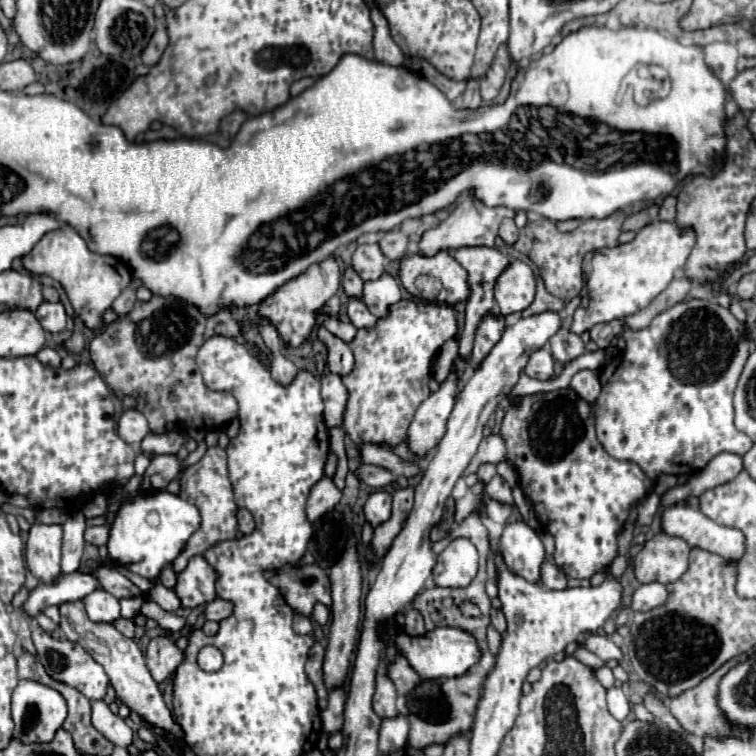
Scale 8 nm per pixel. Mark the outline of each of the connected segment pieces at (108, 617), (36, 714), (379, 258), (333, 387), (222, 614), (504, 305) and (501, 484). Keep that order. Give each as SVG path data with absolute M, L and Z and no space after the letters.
M96 589L92 591L90 595L86 595L82 599L84 607L86 607L86 613L92 621L106 621L106 623L112 623L114 619L120 617L120 605L118 605L118 599L114 599L114 595L110 595L108 591L102 591L102 589Z
M22 679L12 695L12 719L16 723L16 739L22 739L24 743L48 743L50 739L54 739L54 733L66 719L66 699L56 689L44 683Z
M362 243L352 255L352 267L364 281L378 279L384 273L386 257L382 255L378 243Z
M324 375L320 381L322 389L322 401L324 401L324 423L326 427L340 427L342 425L342 415L346 409L346 387L340 379L340 375Z
M214 599L212 603L206 605L206 619L212 619L212 621L222 621L226 617L232 615L232 609L234 605L226 599Z
M514 259L500 273L494 285L494 297L502 309L502 315L524 311L532 303L534 291L536 291L534 273L524 261L518 259Z
M494 475L494 477L492 477L492 481L486 485L486 493L488 493L494 501L500 501L500 503L506 503L506 505L514 505L512 489L510 489L510 485L508 485L500 475Z

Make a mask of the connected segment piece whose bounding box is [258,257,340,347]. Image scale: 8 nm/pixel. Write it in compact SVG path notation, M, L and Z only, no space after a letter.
M334 257L324 259L322 263L316 263L314 267L308 267L302 275L290 279L284 283L276 293L266 297L260 307L258 315L266 319L270 325L276 327L280 339L290 347L300 347L318 327L318 311L326 305L326 301L336 295L340 289L340 267L334 261Z

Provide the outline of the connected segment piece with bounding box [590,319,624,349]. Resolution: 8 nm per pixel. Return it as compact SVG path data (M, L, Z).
M610 321L610 323L600 323L600 325L594 325L592 329L590 329L590 337L596 341L596 345L600 347L600 349L606 349L608 345L610 345L610 341L612 341L612 337L616 335L616 333L620 333L624 327L622 327L622 321Z

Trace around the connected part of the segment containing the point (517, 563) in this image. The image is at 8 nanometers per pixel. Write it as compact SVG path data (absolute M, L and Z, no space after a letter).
M524 521L506 523L498 549L512 573L532 583L540 581L538 567L542 565L546 553L538 533L530 525L526 525Z

